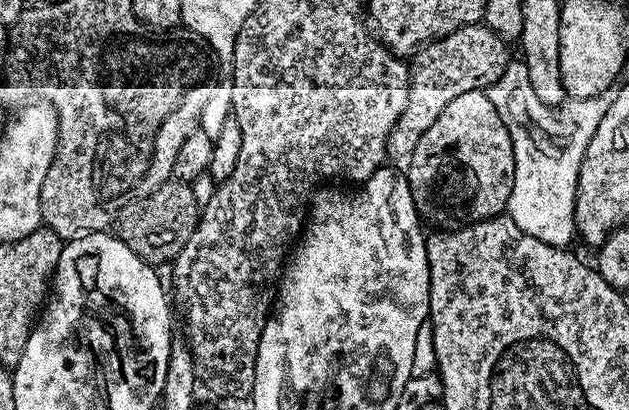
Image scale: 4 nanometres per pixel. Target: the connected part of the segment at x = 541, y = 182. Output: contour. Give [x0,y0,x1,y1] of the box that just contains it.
[486,59,612,247]

